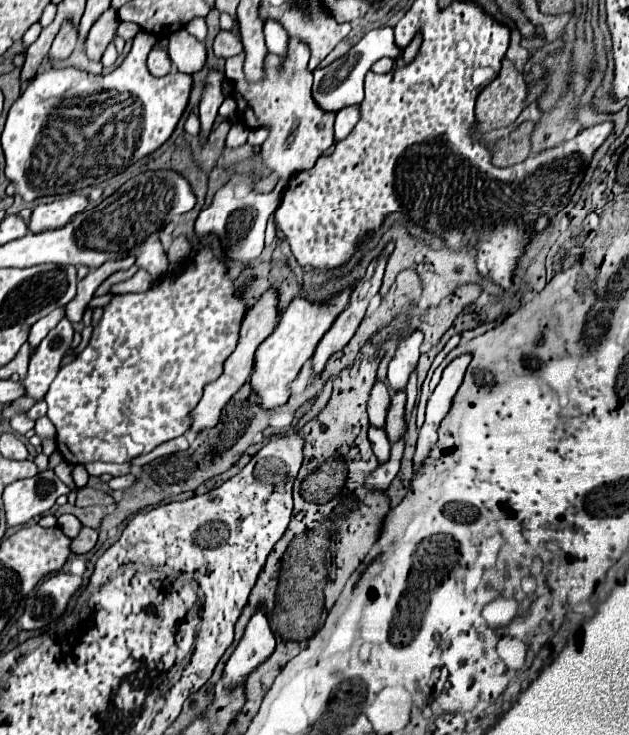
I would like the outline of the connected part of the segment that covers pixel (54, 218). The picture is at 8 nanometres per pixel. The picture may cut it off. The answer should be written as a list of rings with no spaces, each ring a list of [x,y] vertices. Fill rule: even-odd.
[[[63,194],[57,200],[49,204],[37,204],[33,208],[31,220],[29,220],[29,232],[45,232],[51,228],[61,228],[65,226],[75,214],[83,212],[89,200],[83,194]]]

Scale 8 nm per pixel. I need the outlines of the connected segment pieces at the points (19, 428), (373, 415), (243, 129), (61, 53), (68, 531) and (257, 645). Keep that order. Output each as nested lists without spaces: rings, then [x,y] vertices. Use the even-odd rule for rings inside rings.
[[[17,412],[17,414],[11,418],[11,426],[13,426],[13,430],[15,430],[17,434],[25,434],[27,430],[33,430],[33,424],[35,424],[35,420],[31,420],[31,418],[27,416],[27,412]]]
[[[377,380],[375,386],[371,388],[369,408],[367,408],[367,412],[369,412],[369,422],[371,422],[375,428],[383,428],[387,408],[389,408],[389,392],[387,392],[387,386]]]
[[[237,122],[231,126],[229,134],[227,134],[227,146],[229,148],[237,148],[241,144],[247,142],[247,134],[249,134],[249,128],[243,124],[243,122]]]
[[[69,20],[63,22],[59,34],[55,36],[53,40],[53,46],[49,50],[49,58],[55,58],[55,60],[65,60],[69,58],[69,54],[73,52],[77,44],[77,26],[73,26]]]
[[[63,514],[57,519],[58,526],[63,530],[64,534],[74,539],[80,532],[83,525],[72,514]]]
[[[261,606],[245,626],[245,634],[225,666],[223,684],[227,688],[243,684],[247,676],[273,654],[273,650],[275,650],[275,636],[269,628],[265,610]]]

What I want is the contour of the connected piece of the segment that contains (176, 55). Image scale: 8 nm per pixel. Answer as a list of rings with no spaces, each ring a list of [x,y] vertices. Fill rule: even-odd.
[[[185,28],[177,30],[171,40],[167,54],[175,68],[185,74],[195,74],[205,66],[207,60],[207,48],[203,42],[199,42],[195,36],[191,36]]]

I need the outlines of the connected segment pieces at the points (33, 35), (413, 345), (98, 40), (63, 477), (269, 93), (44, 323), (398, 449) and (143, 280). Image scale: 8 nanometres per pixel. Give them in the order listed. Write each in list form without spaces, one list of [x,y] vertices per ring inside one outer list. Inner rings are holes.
[[[39,22],[33,24],[29,30],[23,35],[22,41],[23,45],[25,46],[25,51],[22,52],[24,56],[26,56],[26,49],[37,40],[39,37],[41,31],[42,31],[42,26],[40,25]]]
[[[415,330],[409,336],[401,338],[395,350],[395,356],[389,362],[389,384],[391,388],[403,390],[407,380],[409,380],[409,372],[413,372],[413,368],[417,366],[419,360],[419,346],[423,342],[423,332]]]
[[[109,8],[105,10],[93,24],[93,28],[89,30],[89,36],[85,38],[85,54],[89,56],[89,60],[101,60],[103,50],[107,48],[107,44],[113,40],[115,30],[119,26],[119,18],[117,18],[117,10]]]
[[[63,461],[53,469],[57,477],[70,488],[70,493],[68,494],[68,502],[70,504],[74,504],[74,496],[77,496],[77,488],[71,475],[73,468],[73,464]]]
[[[289,38],[285,58],[279,58],[277,54],[265,56],[265,80],[261,80],[261,84],[249,84],[245,80],[243,62],[245,52],[227,58],[225,62],[225,74],[231,82],[233,98],[235,102],[243,100],[247,110],[255,116],[251,128],[269,130],[269,136],[261,146],[261,158],[265,166],[279,176],[279,180],[287,182],[289,176],[313,168],[315,160],[333,144],[335,114],[323,112],[311,98],[313,74],[307,70],[309,46],[303,40]],[[285,156],[293,156],[293,160],[285,160]]]
[[[57,308],[57,310],[53,310],[51,314],[47,314],[45,318],[41,318],[39,322],[33,324],[33,328],[31,328],[31,332],[29,332],[29,340],[27,340],[29,346],[31,346],[29,356],[35,352],[37,344],[45,338],[45,334],[47,334],[51,328],[55,328],[55,324],[57,324],[63,316],[65,316],[65,310],[63,310],[63,308]]]
[[[397,440],[391,446],[391,456],[387,462],[379,464],[367,478],[365,478],[365,488],[367,490],[377,490],[377,492],[385,492],[389,488],[389,484],[393,482],[393,478],[399,472],[401,466],[401,458],[403,458],[403,446],[405,440]]]
[[[143,268],[137,270],[137,274],[125,282],[119,282],[111,286],[111,294],[127,294],[127,292],[145,292],[151,288],[151,276]]]

